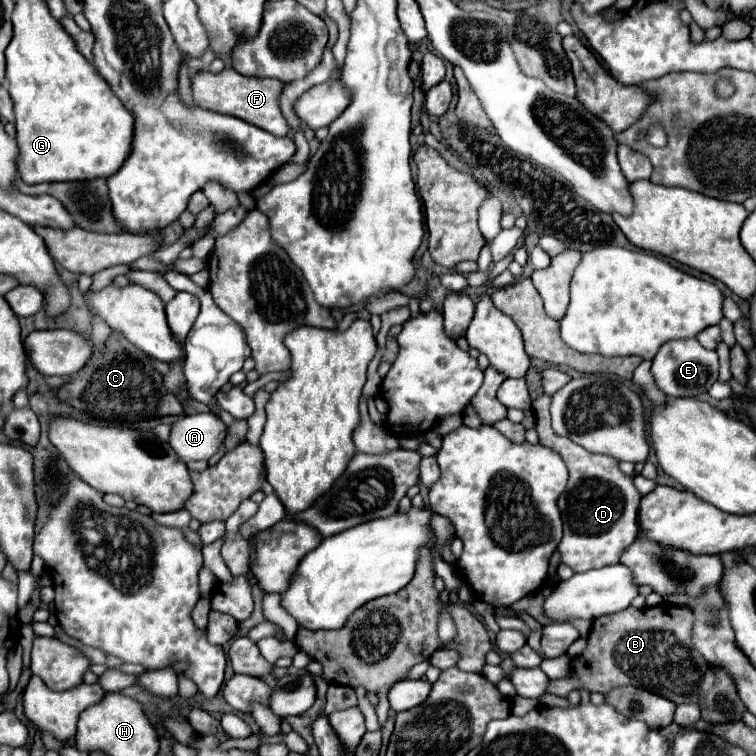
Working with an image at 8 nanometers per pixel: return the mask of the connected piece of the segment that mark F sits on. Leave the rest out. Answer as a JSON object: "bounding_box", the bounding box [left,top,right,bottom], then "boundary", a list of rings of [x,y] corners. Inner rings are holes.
{"bounding_box":[192,67,290,137],"boundary":[[[226,67],[220,73],[210,73],[204,69],[192,77],[192,91],[194,91],[196,105],[214,109],[218,113],[240,117],[272,135],[278,135],[278,137],[290,133],[290,125],[286,123],[286,119],[280,111],[280,101],[278,101],[282,89],[284,89],[284,83],[278,79],[246,77],[246,75],[240,75],[232,67]]]}

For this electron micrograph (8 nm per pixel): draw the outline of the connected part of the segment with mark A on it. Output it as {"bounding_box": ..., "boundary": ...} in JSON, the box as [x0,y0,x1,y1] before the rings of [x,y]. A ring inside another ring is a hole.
{"bounding_box":[170,413,226,463],"boundary":[[[214,413],[182,415],[172,425],[170,445],[176,455],[188,463],[198,459],[210,459],[226,439],[226,425]]]}

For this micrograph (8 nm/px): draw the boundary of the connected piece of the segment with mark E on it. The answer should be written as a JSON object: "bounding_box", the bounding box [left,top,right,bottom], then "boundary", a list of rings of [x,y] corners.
{"bounding_box":[652,339,718,397],"boundary":[[[696,339],[668,341],[654,357],[652,375],[658,389],[668,397],[698,397],[718,381],[718,355],[700,347]]]}

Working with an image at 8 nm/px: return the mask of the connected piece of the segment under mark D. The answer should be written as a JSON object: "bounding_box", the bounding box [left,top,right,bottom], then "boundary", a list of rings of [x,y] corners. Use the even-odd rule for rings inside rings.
{"bounding_box":[532,395,640,573],"boundary":[[[542,395],[532,403],[532,411],[536,415],[536,433],[538,441],[544,447],[554,449],[566,463],[570,471],[570,479],[566,491],[558,499],[558,507],[562,511],[564,521],[564,537],[560,543],[562,563],[570,565],[576,573],[584,573],[588,569],[604,567],[610,563],[618,563],[620,551],[632,543],[638,533],[638,505],[640,495],[632,483],[632,477],[626,477],[618,469],[618,461],[608,455],[594,455],[584,447],[572,443],[568,437],[560,437],[550,427],[548,415],[550,397]]]}

